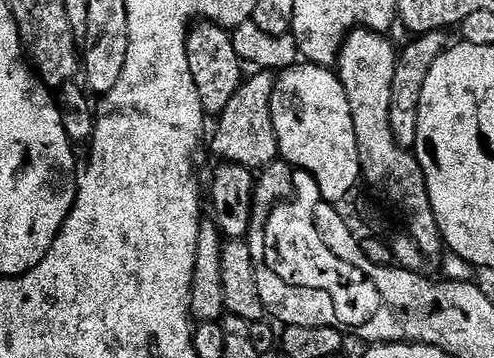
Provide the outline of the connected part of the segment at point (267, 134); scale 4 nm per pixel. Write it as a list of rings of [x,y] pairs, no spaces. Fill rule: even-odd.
[[[258,70],[250,79],[248,76],[242,82],[235,97],[231,97],[227,104],[227,109],[216,116],[217,132],[213,135],[213,151],[218,155],[218,160],[250,169],[264,169],[278,162],[279,141],[271,117],[271,101],[276,84],[274,72]]]

